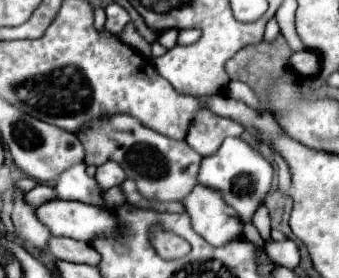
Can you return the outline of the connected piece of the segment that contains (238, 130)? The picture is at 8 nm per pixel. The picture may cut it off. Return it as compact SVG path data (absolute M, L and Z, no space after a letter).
M204 109L198 113L198 117L194 117L186 143L202 157L208 157L218 151L218 147L226 137L240 137L242 133L244 127L240 123L228 117L220 117L210 109Z

